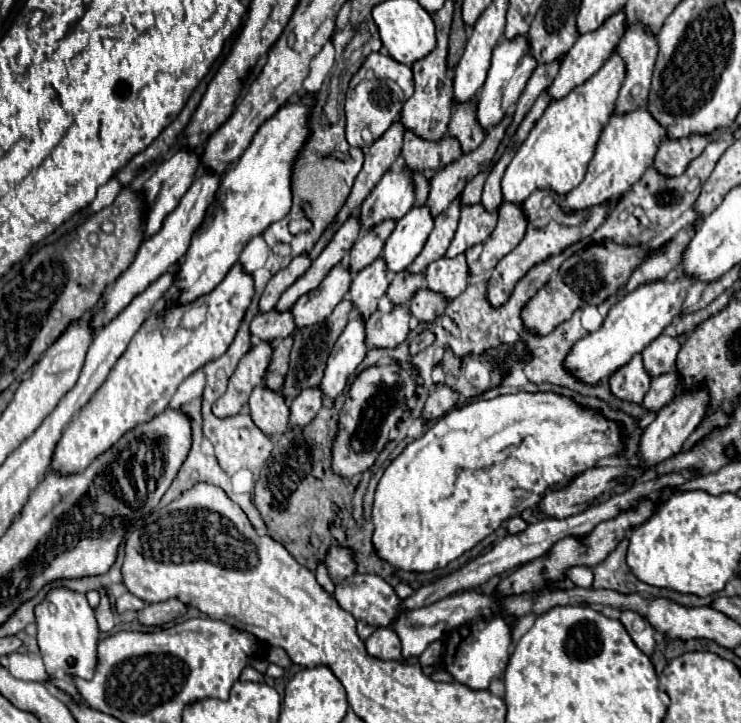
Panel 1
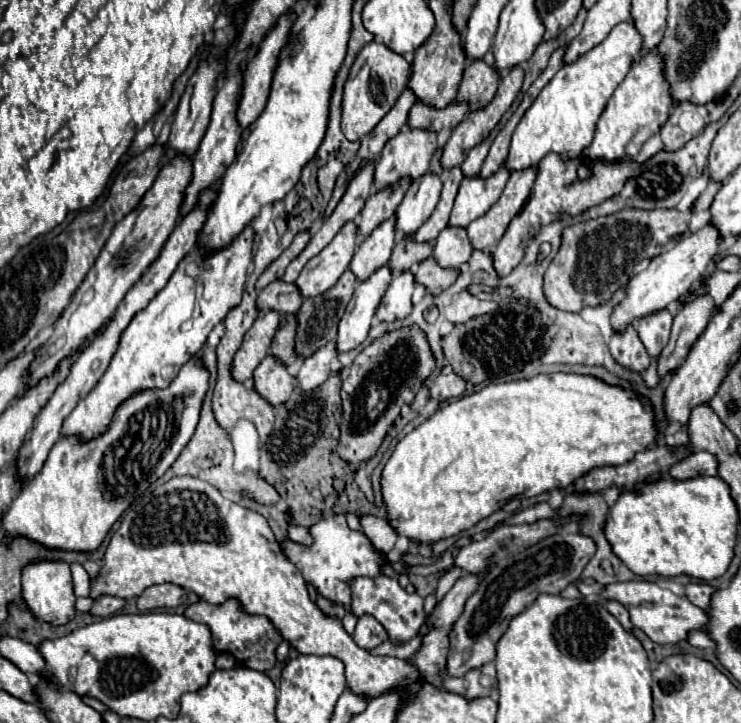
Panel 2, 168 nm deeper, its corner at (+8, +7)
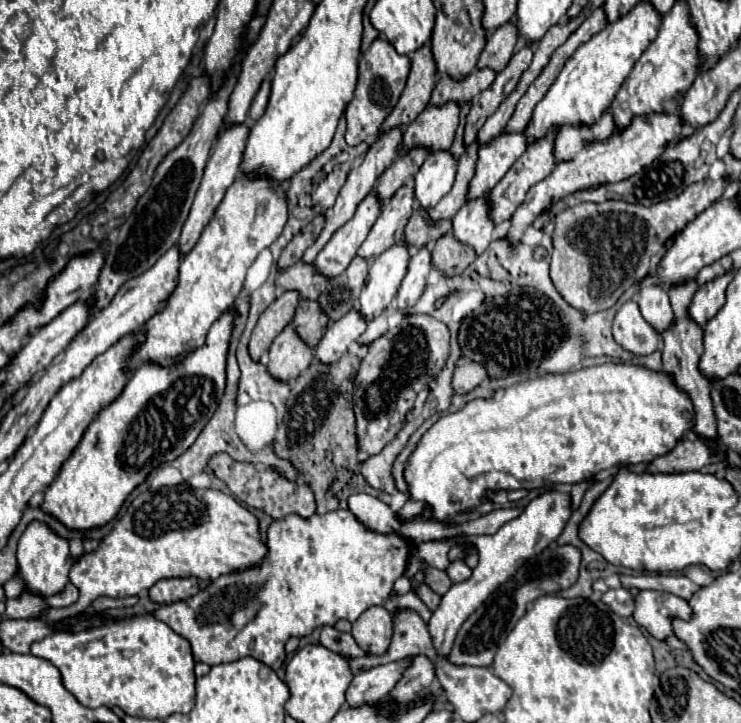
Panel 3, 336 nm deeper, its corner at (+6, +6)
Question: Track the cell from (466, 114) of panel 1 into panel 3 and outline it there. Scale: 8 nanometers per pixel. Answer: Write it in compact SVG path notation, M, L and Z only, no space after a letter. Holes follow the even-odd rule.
M513 21L501 25L487 37L487 45L477 61L477 69L493 69L495 73L503 71L507 67L507 61L511 59L515 47L519 43L519 37L515 33Z

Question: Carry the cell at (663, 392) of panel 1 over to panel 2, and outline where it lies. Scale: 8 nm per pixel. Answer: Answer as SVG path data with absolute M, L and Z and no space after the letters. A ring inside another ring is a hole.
M703 294L687 302L683 310L673 318L669 344L663 348L659 356L659 376L667 376L669 370L675 370L685 360L689 348L697 342L701 332L707 328L713 308L715 308L713 298L709 294Z

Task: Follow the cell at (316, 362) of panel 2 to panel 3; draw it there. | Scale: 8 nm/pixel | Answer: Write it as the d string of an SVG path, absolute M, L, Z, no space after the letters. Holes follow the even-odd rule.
M355 309L349 311L343 319L327 329L315 349L315 359L323 365L335 365L347 353L347 347L365 331L365 327L367 323L361 319L361 315Z

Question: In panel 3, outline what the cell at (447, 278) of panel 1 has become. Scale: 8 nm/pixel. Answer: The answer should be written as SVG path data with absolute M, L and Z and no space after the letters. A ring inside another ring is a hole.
M485 197L463 205L459 209L459 213L453 217L453 225L451 225L453 237L459 243L475 249L477 255L481 255L487 249L487 245L491 243L493 229L495 229L495 225L491 223L491 219L487 215Z

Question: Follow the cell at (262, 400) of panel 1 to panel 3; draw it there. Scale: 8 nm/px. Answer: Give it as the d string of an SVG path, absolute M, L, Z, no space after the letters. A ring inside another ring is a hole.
M285 327L279 337L273 341L269 349L269 361L267 371L271 377L279 377L279 381L291 381L299 377L301 371L305 371L313 361L313 351L295 335L295 331Z

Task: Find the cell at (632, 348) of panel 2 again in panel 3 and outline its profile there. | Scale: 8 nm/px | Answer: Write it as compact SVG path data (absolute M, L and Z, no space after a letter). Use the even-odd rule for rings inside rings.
M627 301L615 315L613 339L633 355L651 355L657 349L655 329L641 317L635 301Z

